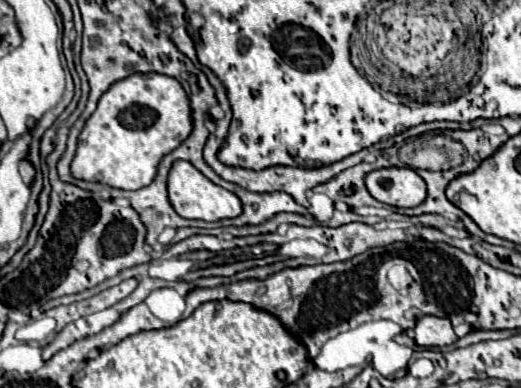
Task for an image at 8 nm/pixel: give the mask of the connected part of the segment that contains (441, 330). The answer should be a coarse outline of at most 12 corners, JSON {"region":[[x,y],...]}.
{"region":[[448,319],[416,321],[412,339],[424,349],[456,341]]}

